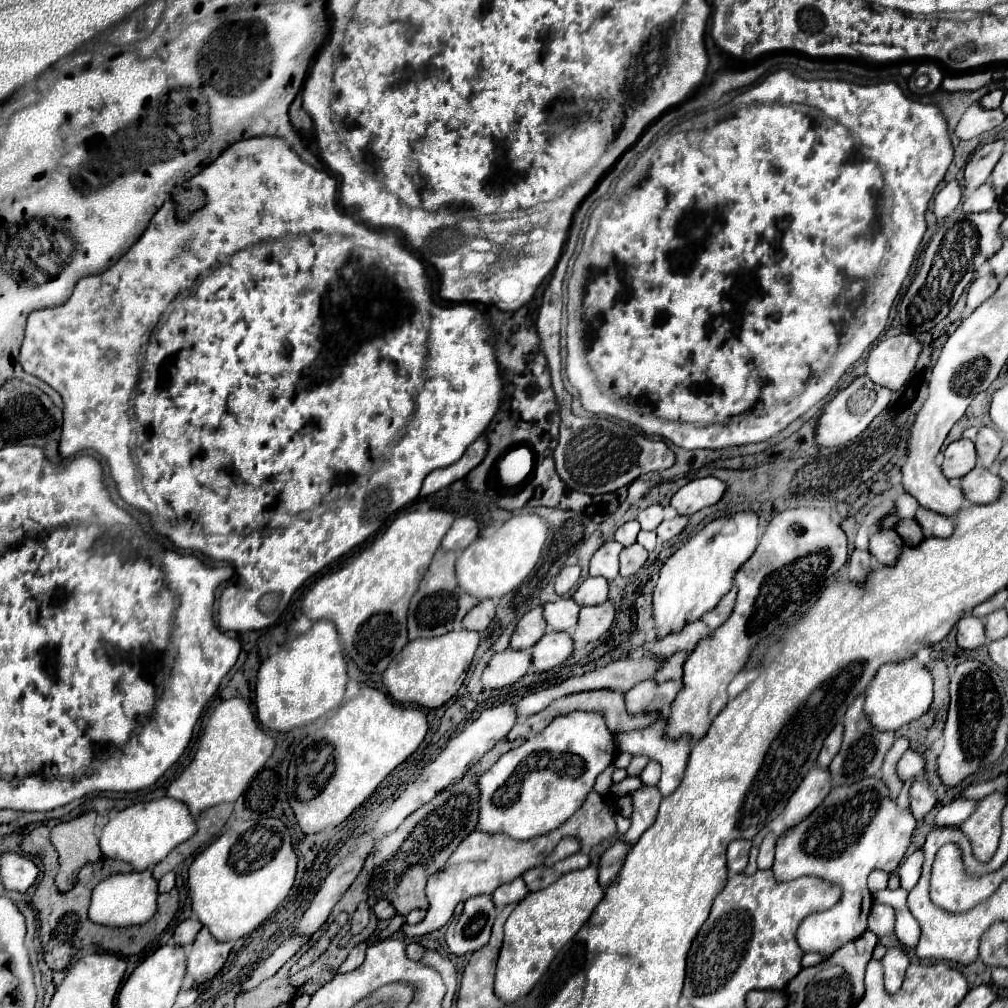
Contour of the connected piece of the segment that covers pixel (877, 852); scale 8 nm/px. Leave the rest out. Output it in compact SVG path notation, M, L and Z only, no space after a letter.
M867 777L849 787L833 789L819 809L791 831L779 835L773 863L777 881L791 881L809 875L841 887L841 899L831 909L807 915L803 925L799 925L797 943L805 953L821 951L829 957L867 929L867 915L873 903L867 889L867 875L873 869L885 869L891 873L899 865L911 843L915 825L917 821L913 823L911 811L899 811L889 799L885 783Z

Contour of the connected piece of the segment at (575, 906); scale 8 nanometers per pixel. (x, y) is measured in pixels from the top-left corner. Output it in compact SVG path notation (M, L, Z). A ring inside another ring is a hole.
M593 865L579 871L569 871L549 887L529 893L513 909L505 923L505 939L499 951L495 973L495 995L507 1005L525 997L545 975L557 951L569 943L589 919L601 897L603 889L597 883L597 867Z

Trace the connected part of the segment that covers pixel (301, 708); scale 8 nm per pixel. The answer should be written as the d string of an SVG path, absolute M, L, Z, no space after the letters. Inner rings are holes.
M315 621L307 633L295 637L261 663L255 683L257 719L267 731L289 733L305 727L341 703L345 685L347 667L337 629L331 621Z

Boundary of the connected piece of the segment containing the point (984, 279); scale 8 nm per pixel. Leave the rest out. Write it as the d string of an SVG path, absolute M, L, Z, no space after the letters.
M984 263L979 269L979 276L970 285L966 300L966 316L970 315L977 306L987 300L999 286L998 279L992 274L990 268Z

